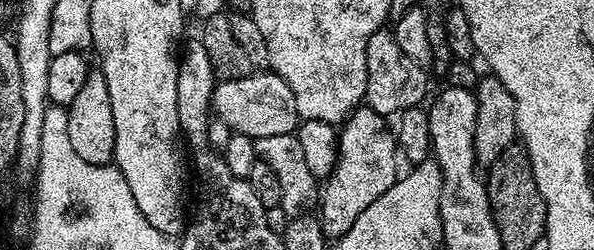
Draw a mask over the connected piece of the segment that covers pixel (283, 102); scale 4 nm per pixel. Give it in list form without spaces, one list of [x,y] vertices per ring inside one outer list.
[[[271,70],[239,77],[238,80],[219,81],[212,94],[212,107],[215,117],[227,124],[233,133],[248,135],[254,140],[293,133],[300,122],[294,92],[284,78]]]

